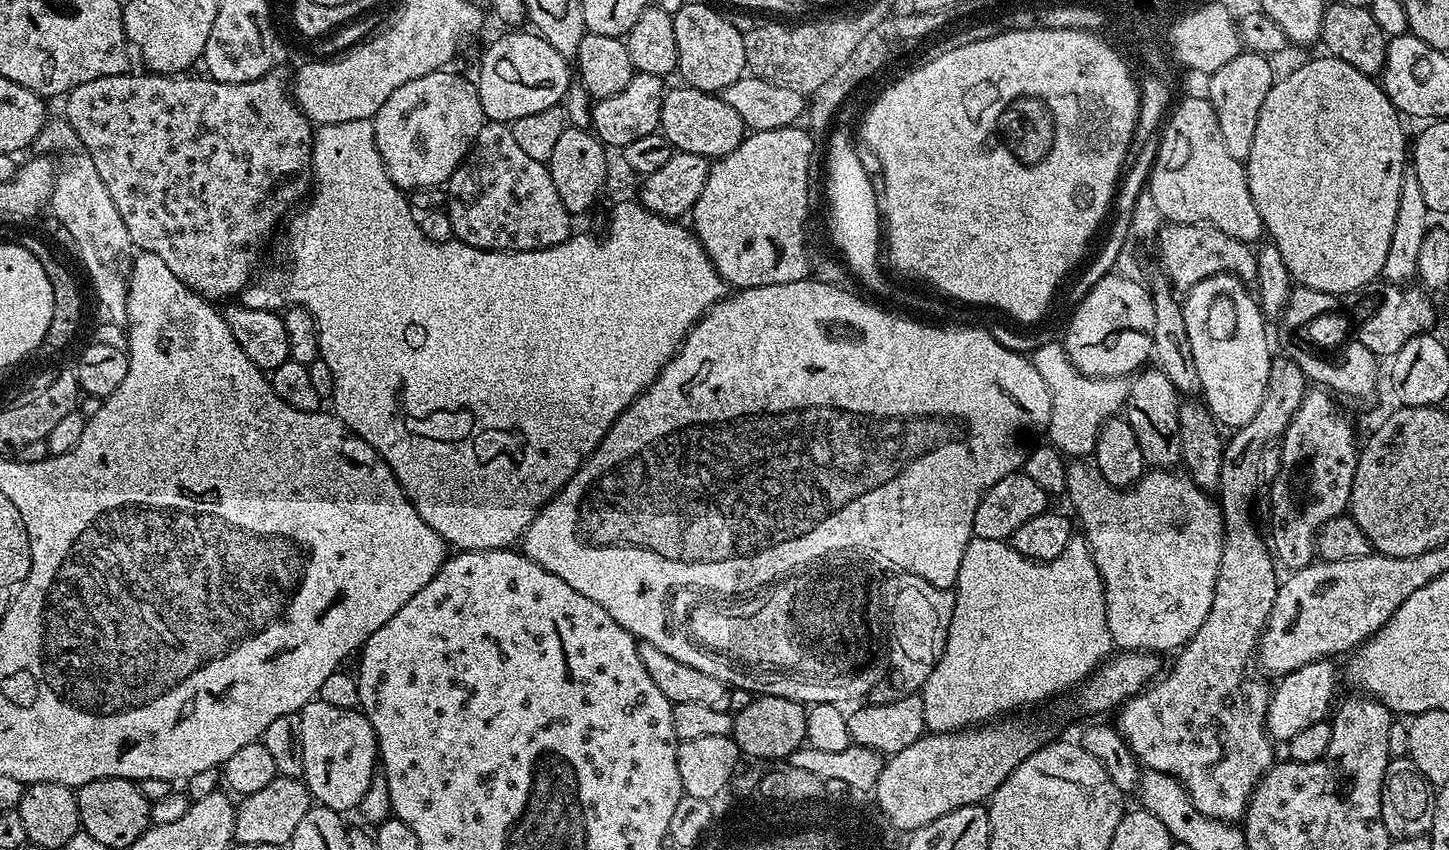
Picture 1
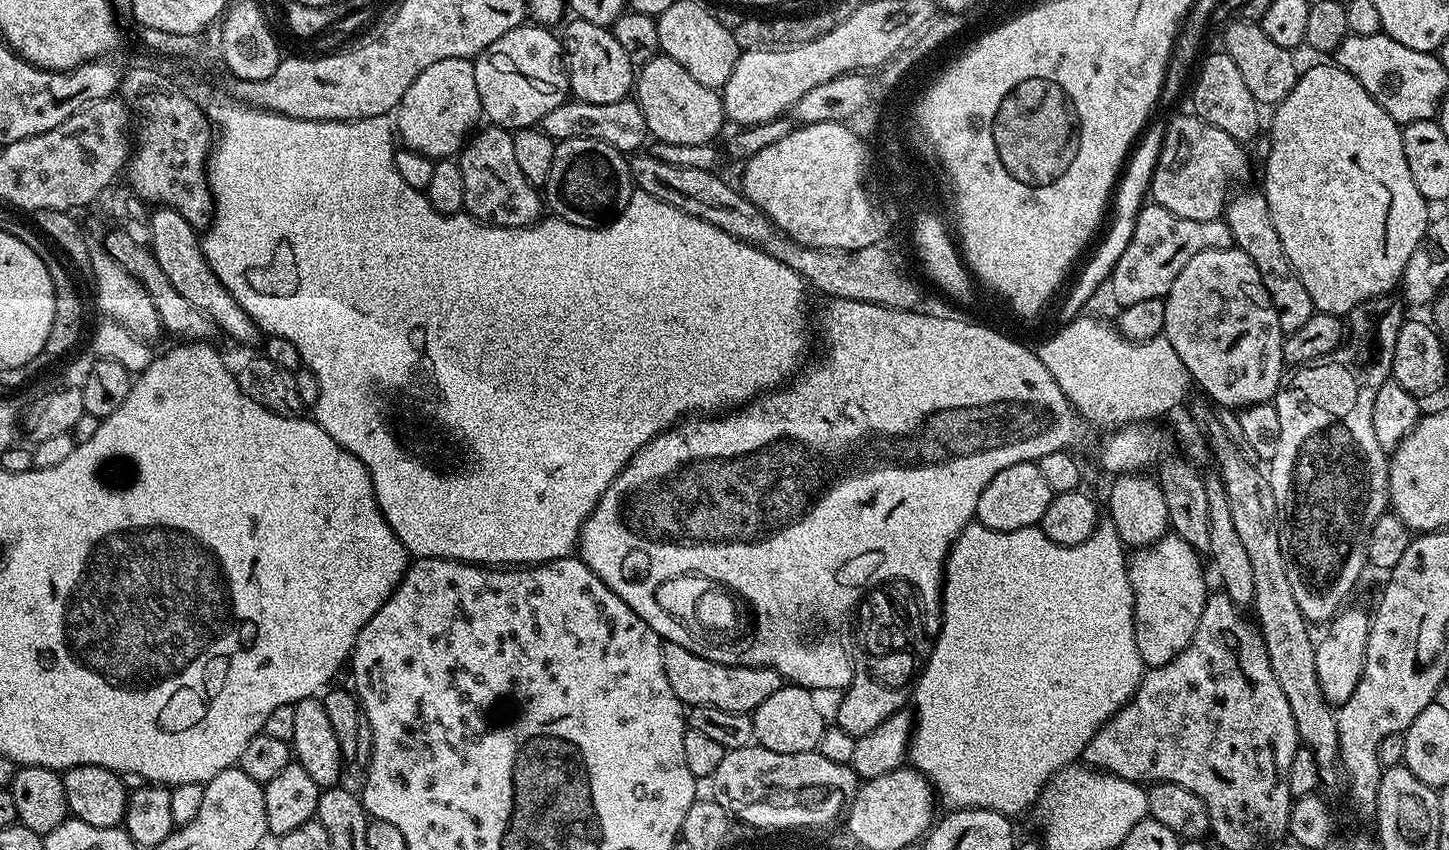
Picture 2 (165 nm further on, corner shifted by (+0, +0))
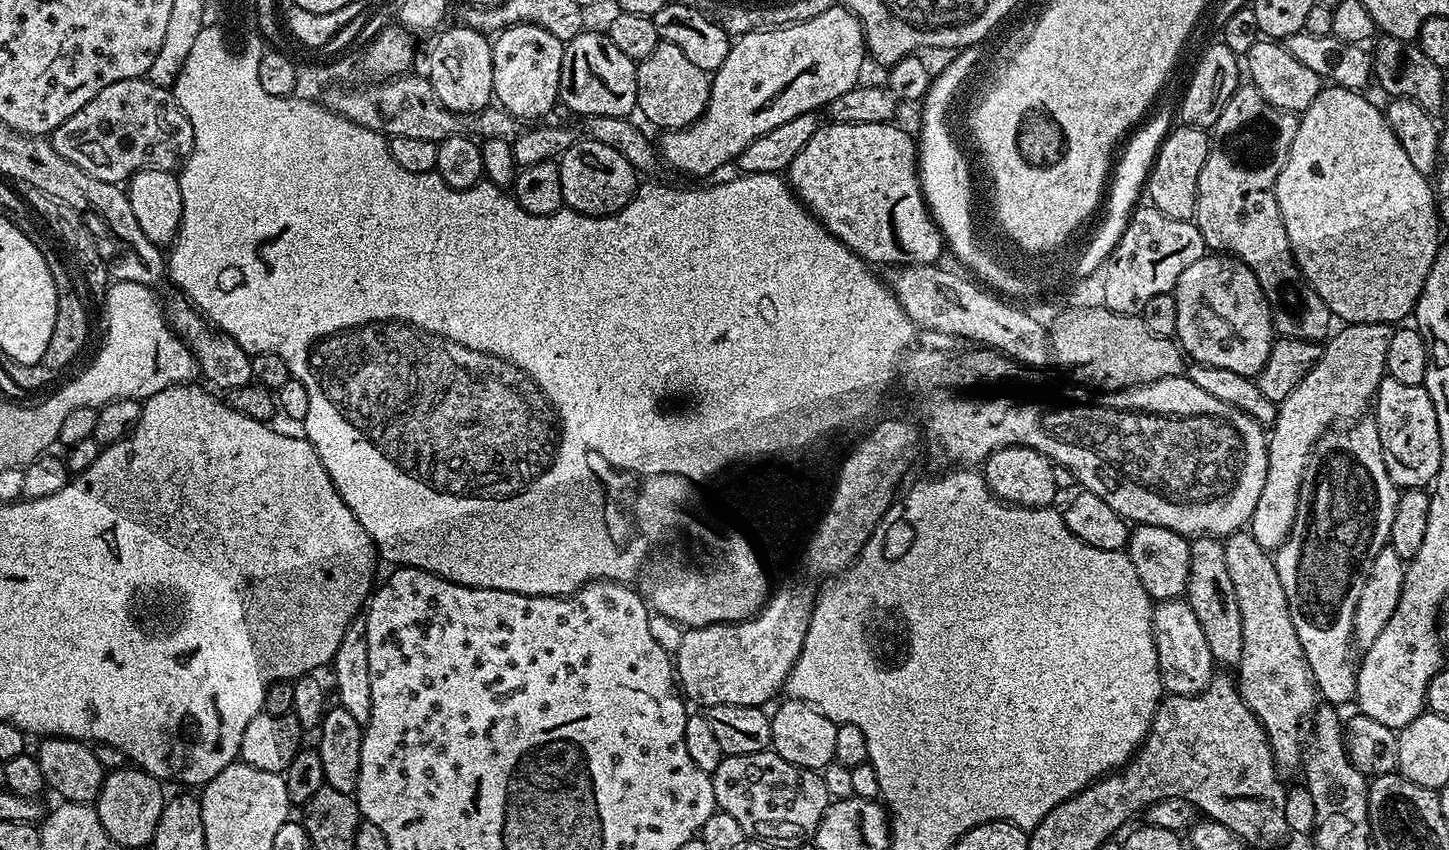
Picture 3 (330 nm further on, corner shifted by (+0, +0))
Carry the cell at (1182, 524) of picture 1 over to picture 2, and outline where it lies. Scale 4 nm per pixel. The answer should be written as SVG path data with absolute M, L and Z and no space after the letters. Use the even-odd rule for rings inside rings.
M1165 534L1150 548L1137 548L1127 557L1128 577L1134 594L1134 630L1138 653L1148 668L1168 664L1194 638L1202 610L1210 595L1204 581L1201 553L1174 534Z

